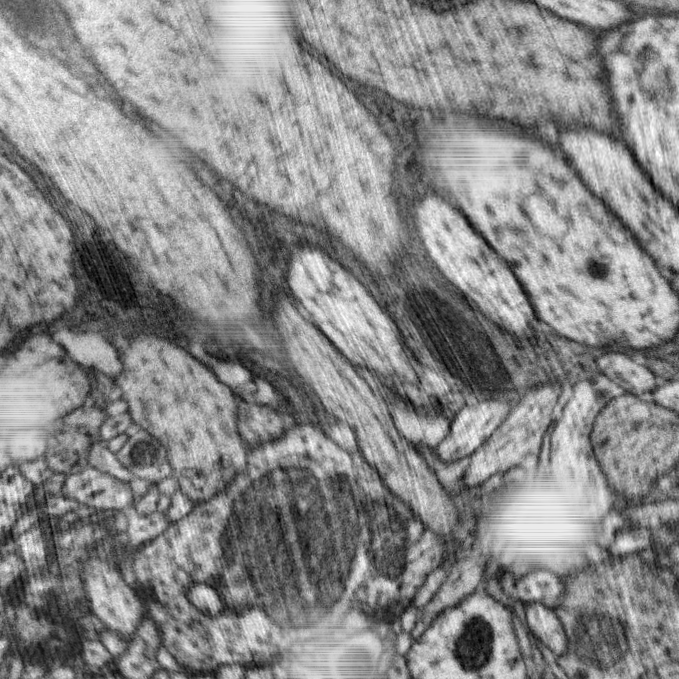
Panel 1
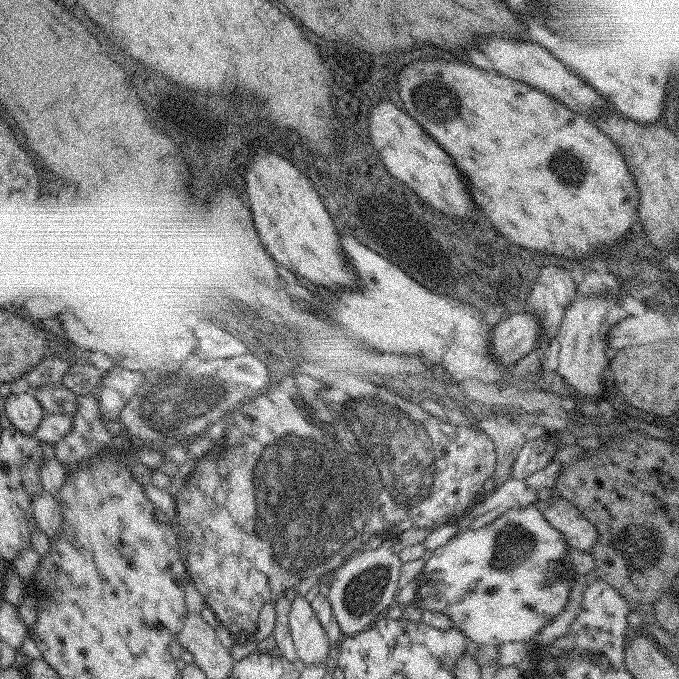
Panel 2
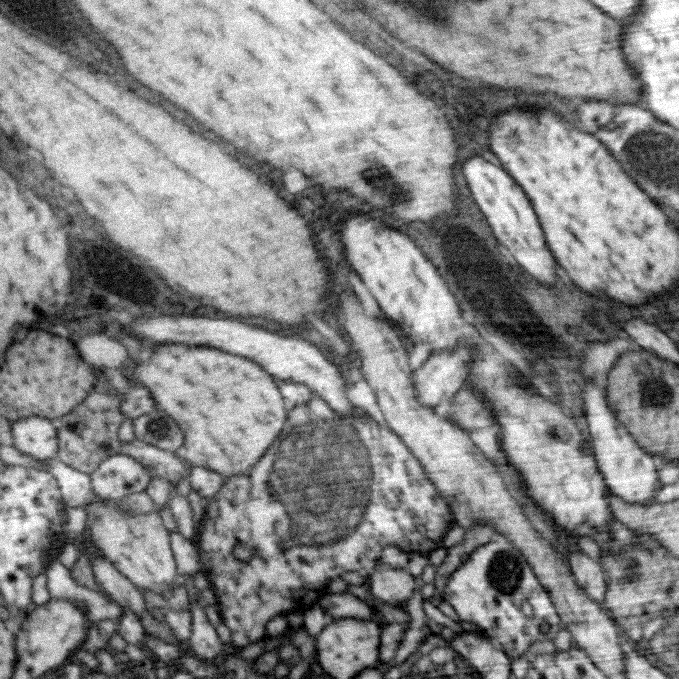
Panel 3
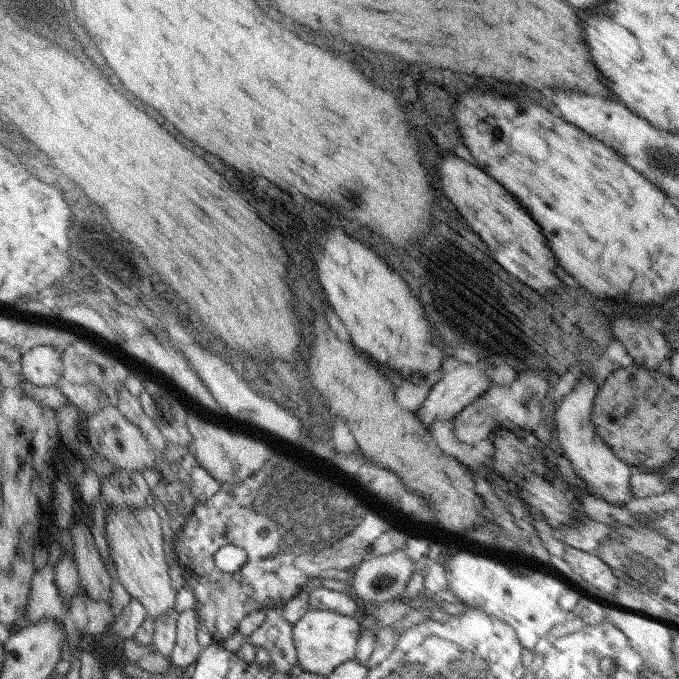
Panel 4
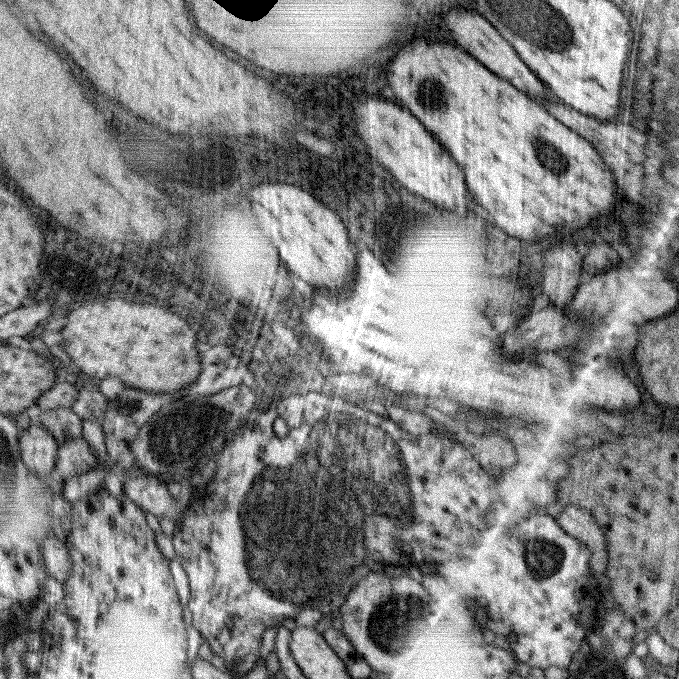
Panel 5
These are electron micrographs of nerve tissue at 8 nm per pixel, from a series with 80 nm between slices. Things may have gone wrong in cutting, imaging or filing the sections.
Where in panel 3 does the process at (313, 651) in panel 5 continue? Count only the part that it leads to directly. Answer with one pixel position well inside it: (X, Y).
(346, 648)

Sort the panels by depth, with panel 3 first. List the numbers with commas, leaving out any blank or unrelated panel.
3, 4, 1, 2, 5

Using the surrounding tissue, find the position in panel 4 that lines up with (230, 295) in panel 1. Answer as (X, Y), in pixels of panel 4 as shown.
(244, 286)

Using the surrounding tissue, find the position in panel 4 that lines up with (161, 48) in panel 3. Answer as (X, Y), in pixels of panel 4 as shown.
(155, 68)

